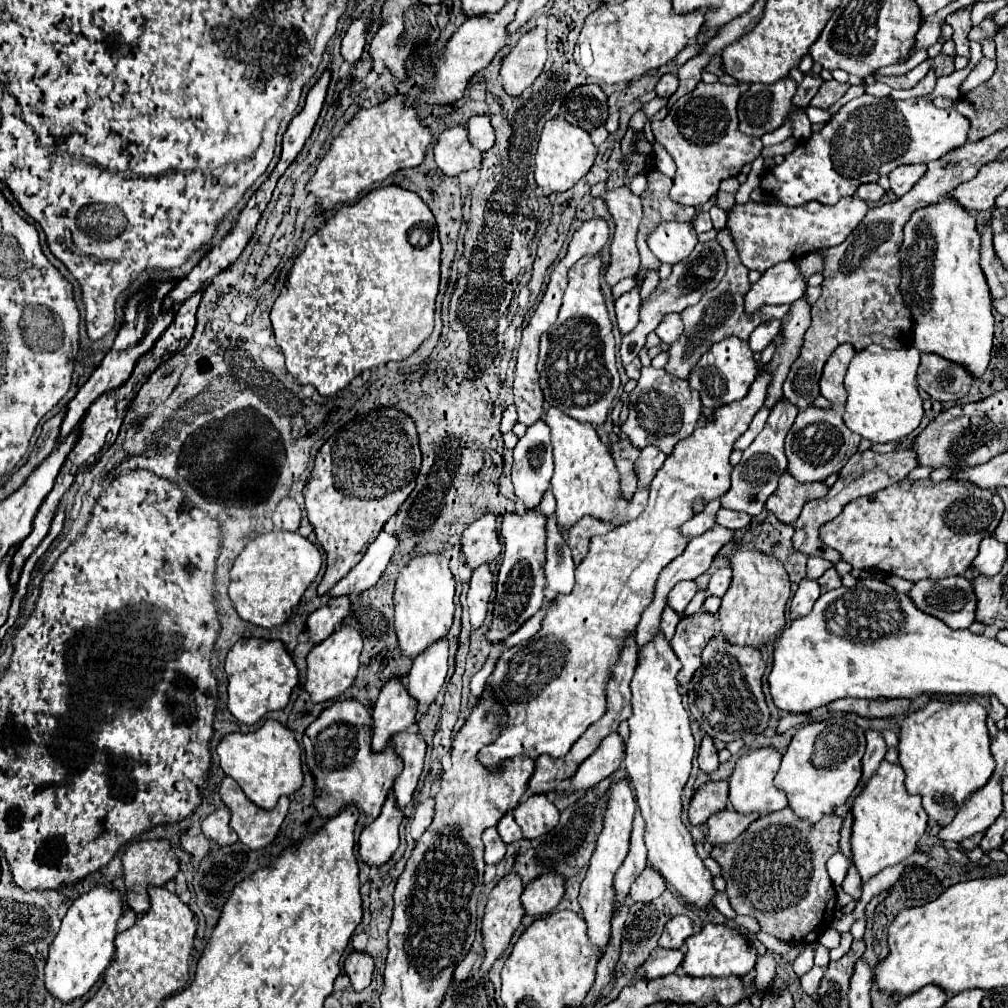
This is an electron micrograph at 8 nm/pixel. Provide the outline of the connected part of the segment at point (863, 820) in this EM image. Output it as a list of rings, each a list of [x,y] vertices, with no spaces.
[[[881,761],[877,773],[863,787],[853,801],[853,863],[863,881],[883,871],[889,865],[897,865],[917,851],[917,843],[927,827],[927,813],[921,805],[919,795],[909,795],[903,785],[905,771],[901,765]]]

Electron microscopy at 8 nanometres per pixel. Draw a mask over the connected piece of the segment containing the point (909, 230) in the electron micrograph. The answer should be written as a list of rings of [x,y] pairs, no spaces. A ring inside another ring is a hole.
[[[945,197],[929,207],[917,209],[909,221],[905,223],[905,237],[899,249],[901,261],[901,295],[905,305],[913,313],[915,329],[913,329],[913,345],[919,351],[937,353],[949,361],[965,365],[973,377],[979,377],[989,363],[993,333],[995,333],[995,317],[991,305],[989,285],[985,281],[981,263],[981,235],[977,231],[977,217],[967,209],[961,209],[953,197]]]

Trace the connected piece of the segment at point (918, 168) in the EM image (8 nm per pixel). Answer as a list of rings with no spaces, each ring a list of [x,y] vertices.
[[[901,165],[893,169],[893,173],[889,173],[891,191],[895,191],[899,197],[905,195],[925,175],[925,171],[927,171],[925,165]]]

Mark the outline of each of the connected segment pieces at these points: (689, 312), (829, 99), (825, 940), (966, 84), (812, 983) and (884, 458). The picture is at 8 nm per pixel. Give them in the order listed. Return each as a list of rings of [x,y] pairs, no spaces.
[[[727,229],[719,231],[717,235],[717,241],[725,247],[725,257],[727,257],[727,263],[729,263],[729,269],[725,273],[725,277],[721,279],[719,287],[715,287],[713,291],[705,293],[701,297],[701,301],[689,309],[685,309],[681,313],[683,317],[683,323],[685,323],[685,331],[683,335],[669,347],[669,363],[667,363],[667,373],[675,375],[675,377],[681,377],[681,379],[687,379],[689,377],[689,371],[693,369],[693,365],[699,361],[699,357],[715,343],[715,341],[721,341],[729,335],[737,335],[739,339],[749,339],[749,335],[753,333],[753,329],[763,323],[763,321],[769,321],[769,319],[781,319],[787,311],[789,311],[789,305],[781,305],[781,307],[771,307],[771,305],[765,305],[759,313],[755,315],[747,315],[745,309],[743,309],[743,297],[749,289],[749,269],[745,269],[745,265],[741,265],[741,259],[737,257],[737,245],[733,245],[733,237],[729,235]]]
[[[825,81],[819,89],[819,93],[811,99],[811,105],[813,107],[819,107],[819,109],[829,109],[833,103],[837,103],[849,89],[851,85],[849,83],[839,83],[839,81]]]
[[[827,928],[825,933],[819,937],[818,941],[827,947],[827,949],[833,949],[839,945],[839,939],[841,939],[841,933],[833,928]]]
[[[983,57],[983,59],[977,63],[977,67],[969,73],[969,77],[963,81],[961,91],[971,91],[971,89],[975,89],[975,87],[981,85],[983,81],[987,81],[987,79],[993,75],[993,71],[995,71],[995,61],[989,61],[989,59]]]
[[[813,967],[809,973],[805,973],[801,977],[801,987],[809,997],[817,997],[817,989],[819,989],[819,981],[823,977],[823,969],[821,967]]]
[[[903,449],[903,451],[891,451],[891,453],[875,453],[875,451],[865,451],[865,453],[855,453],[847,465],[839,471],[839,479],[837,483],[829,489],[829,493],[823,497],[823,499],[817,499],[817,501],[807,501],[805,507],[803,507],[803,513],[799,515],[799,519],[795,521],[795,535],[793,535],[793,545],[797,551],[803,551],[807,555],[815,555],[815,557],[823,557],[831,563],[839,563],[841,561],[841,555],[835,551],[835,549],[829,549],[823,545],[823,541],[819,539],[819,527],[837,517],[841,513],[841,509],[861,497],[861,495],[871,495],[871,493],[877,493],[897,481],[903,481],[911,469],[917,467],[917,461],[915,461],[915,453],[911,449]]]

